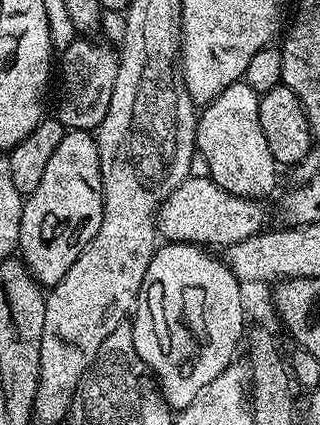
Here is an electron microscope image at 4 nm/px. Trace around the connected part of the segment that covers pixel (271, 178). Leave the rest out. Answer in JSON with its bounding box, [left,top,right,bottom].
[196,80,279,200]

